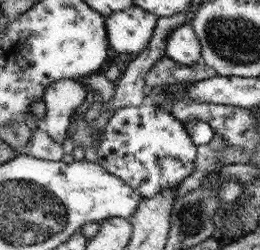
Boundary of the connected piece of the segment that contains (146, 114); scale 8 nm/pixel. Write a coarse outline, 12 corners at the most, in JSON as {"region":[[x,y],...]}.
{"region":[[156,105],[116,110],[95,163],[141,198],[194,171],[184,124]]}

